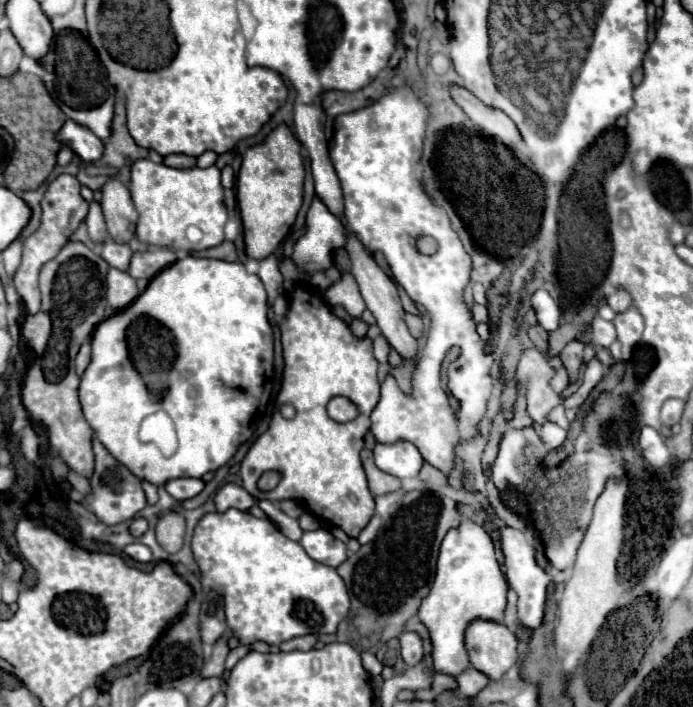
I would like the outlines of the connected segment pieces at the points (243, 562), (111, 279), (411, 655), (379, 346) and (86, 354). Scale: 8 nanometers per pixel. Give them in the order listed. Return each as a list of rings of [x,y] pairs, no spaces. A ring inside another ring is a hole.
[[[236,508],[208,512],[196,524],[190,546],[200,568],[202,590],[214,590],[224,598],[228,628],[244,646],[254,642],[266,642],[272,646],[304,634],[332,634],[348,614],[350,598],[336,568],[312,560],[298,542],[286,538],[268,518],[254,518]]]
[[[108,268],[106,276],[106,298],[114,310],[124,310],[140,294],[136,280],[128,272]]]
[[[404,632],[400,636],[400,656],[406,666],[416,666],[422,660],[422,640],[416,632]]]
[[[378,336],[374,338],[374,356],[380,364],[386,364],[388,362],[388,354],[390,354],[390,344],[388,340],[384,340],[384,336]]]
[[[86,342],[86,344],[82,344],[82,348],[80,348],[78,356],[76,356],[76,374],[78,374],[78,376],[86,370],[88,362],[90,362],[90,344]]]

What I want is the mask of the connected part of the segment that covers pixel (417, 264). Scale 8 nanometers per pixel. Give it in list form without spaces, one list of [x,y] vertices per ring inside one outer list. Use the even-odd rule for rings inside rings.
[[[398,88],[374,102],[370,108],[336,118],[330,160],[344,194],[346,228],[354,230],[370,252],[380,250],[386,256],[396,284],[400,284],[412,300],[420,302],[432,318],[432,328],[426,334],[426,346],[416,358],[412,394],[404,396],[396,380],[386,376],[382,382],[380,402],[370,414],[372,434],[384,444],[392,444],[396,440],[412,442],[426,462],[448,474],[454,466],[454,444],[462,438],[474,438],[474,426],[482,414],[470,418],[470,414],[460,416],[452,410],[440,381],[442,360],[452,346],[470,350],[480,338],[476,334],[472,314],[462,302],[464,286],[470,280],[470,256],[464,252],[462,242],[450,228],[446,212],[426,196],[420,182],[426,118],[426,104],[422,104],[410,88]],[[418,236],[436,238],[438,252],[432,256],[420,254],[414,244]]]

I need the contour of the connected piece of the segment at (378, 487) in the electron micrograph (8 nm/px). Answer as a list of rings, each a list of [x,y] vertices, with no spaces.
[[[364,450],[364,452],[362,452],[362,466],[364,466],[366,478],[368,478],[370,492],[372,492],[374,496],[394,492],[394,490],[398,490],[398,488],[402,486],[396,476],[390,476],[390,474],[386,474],[386,472],[382,472],[382,470],[376,468],[370,450]]]

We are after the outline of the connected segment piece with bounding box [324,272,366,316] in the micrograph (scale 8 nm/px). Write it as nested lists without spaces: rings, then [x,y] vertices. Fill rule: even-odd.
[[[342,272],[340,280],[334,282],[326,292],[324,292],[324,298],[330,306],[336,306],[336,304],[342,304],[352,316],[360,316],[366,308],[362,296],[360,296],[360,290],[358,290],[358,284],[354,280],[354,276],[350,272]]]

